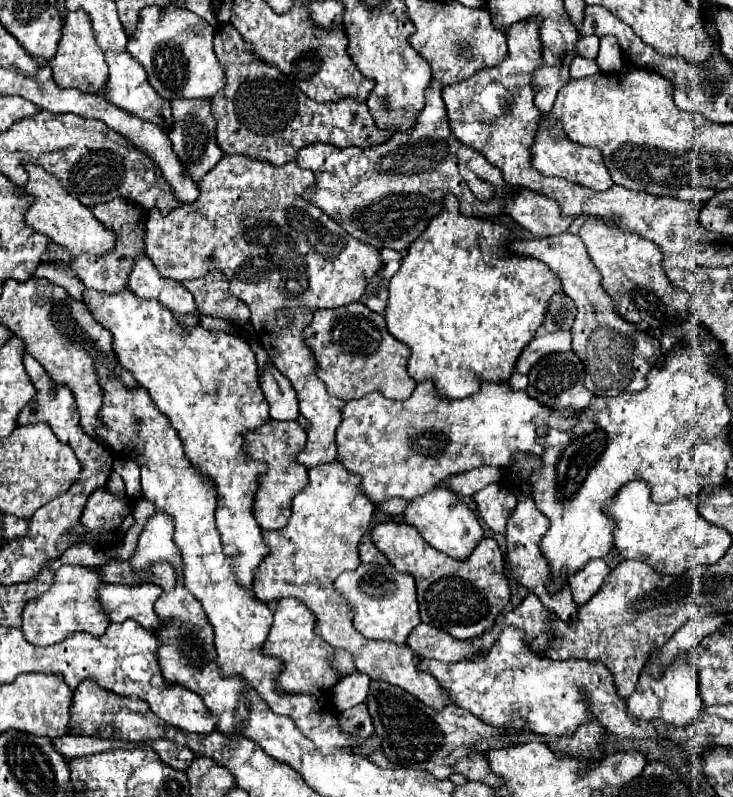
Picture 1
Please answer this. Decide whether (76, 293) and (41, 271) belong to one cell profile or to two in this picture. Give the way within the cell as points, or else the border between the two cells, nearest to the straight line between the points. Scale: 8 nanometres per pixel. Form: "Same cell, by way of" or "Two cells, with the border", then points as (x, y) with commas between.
Same cell, by way of (76, 290)

